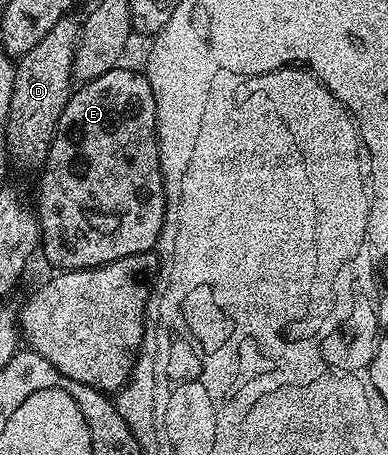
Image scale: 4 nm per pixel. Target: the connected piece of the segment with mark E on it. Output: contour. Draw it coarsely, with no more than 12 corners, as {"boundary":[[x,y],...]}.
{"boundary":[[117,66],[62,110],[40,176],[42,256],[157,247],[154,90]]}

